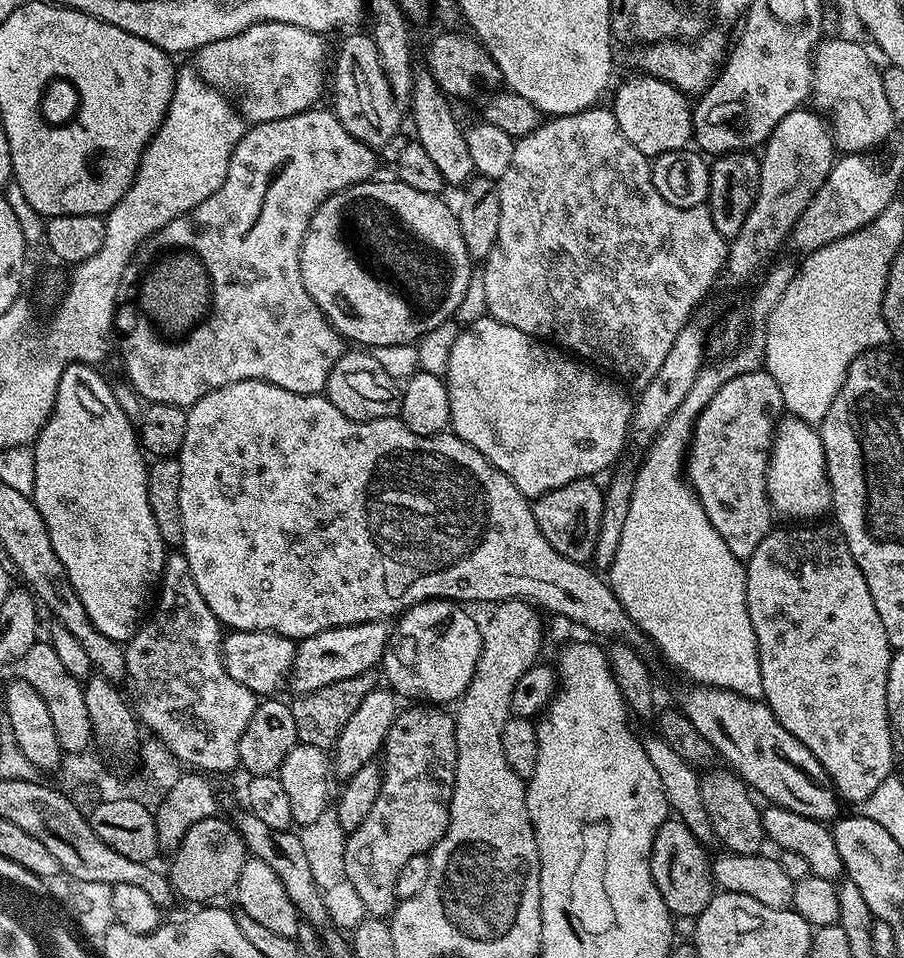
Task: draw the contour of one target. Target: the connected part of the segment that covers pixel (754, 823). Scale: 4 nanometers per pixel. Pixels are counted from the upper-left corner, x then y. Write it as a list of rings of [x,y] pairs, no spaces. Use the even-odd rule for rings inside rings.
[[[719,766],[713,772],[700,776],[702,803],[709,815],[710,826],[721,849],[734,854],[757,854],[766,844],[764,817],[761,805],[756,805],[747,784],[727,766]]]

